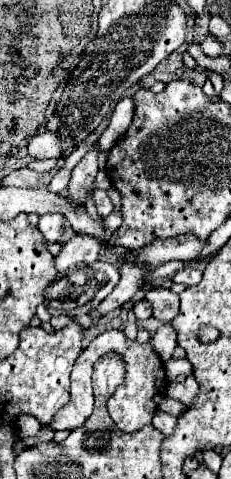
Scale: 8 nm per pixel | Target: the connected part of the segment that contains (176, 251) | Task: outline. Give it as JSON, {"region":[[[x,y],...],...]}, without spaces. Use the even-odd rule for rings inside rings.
{"region":[[[176,236],[172,240],[154,240],[152,244],[144,246],[140,252],[128,252],[120,258],[120,264],[134,264],[144,270],[142,286],[150,282],[154,270],[166,262],[180,260],[184,264],[196,262],[200,258],[200,252],[204,250],[206,240],[200,240],[198,236]]]}

